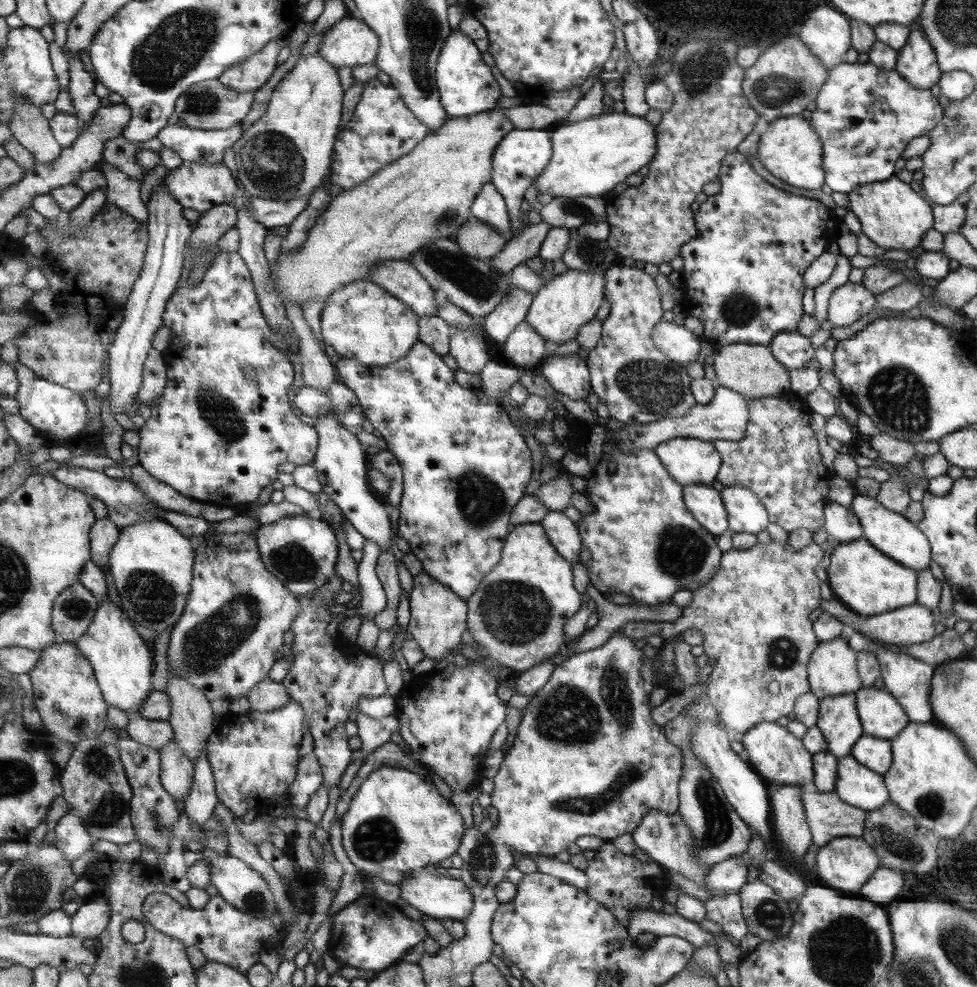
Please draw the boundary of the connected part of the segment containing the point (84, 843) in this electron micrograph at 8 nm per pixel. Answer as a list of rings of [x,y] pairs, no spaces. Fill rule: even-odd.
[[[68,811],[61,817],[54,828],[56,836],[54,842],[57,848],[60,848],[67,854],[71,862],[79,860],[93,844],[93,836],[83,824],[81,816]]]

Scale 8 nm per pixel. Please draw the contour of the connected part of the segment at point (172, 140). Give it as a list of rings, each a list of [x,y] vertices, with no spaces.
[[[241,124],[225,130],[199,130],[187,126],[166,125],[156,135],[165,148],[171,148],[182,161],[197,164],[221,164],[223,150],[233,146],[243,134]]]

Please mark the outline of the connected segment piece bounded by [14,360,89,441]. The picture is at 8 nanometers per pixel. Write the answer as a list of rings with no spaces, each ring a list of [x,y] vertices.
[[[19,360],[14,363],[20,380],[20,388],[15,397],[19,408],[19,414],[30,422],[39,432],[49,437],[56,436],[59,440],[80,440],[83,438],[89,420],[89,408],[85,404],[82,395],[75,390],[65,388],[61,384],[53,384],[49,380],[43,380],[37,376],[31,368]]]

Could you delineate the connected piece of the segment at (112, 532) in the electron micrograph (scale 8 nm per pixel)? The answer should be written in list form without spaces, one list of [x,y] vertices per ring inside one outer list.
[[[108,516],[102,519],[98,519],[93,526],[90,533],[91,547],[92,547],[92,561],[96,564],[105,565],[107,571],[110,573],[110,555],[113,548],[118,544],[122,530],[118,528],[118,525]]]

